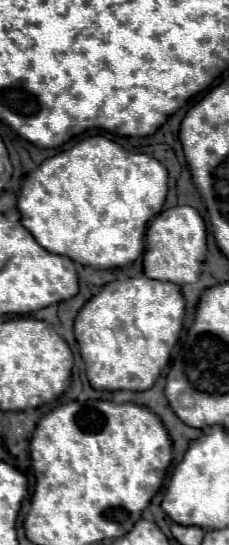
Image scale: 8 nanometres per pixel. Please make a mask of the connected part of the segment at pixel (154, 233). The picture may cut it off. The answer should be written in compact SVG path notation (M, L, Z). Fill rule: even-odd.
M175 206L155 216L147 228L143 268L145 276L153 280L187 284L199 280L199 266L205 256L205 222L191 206Z

